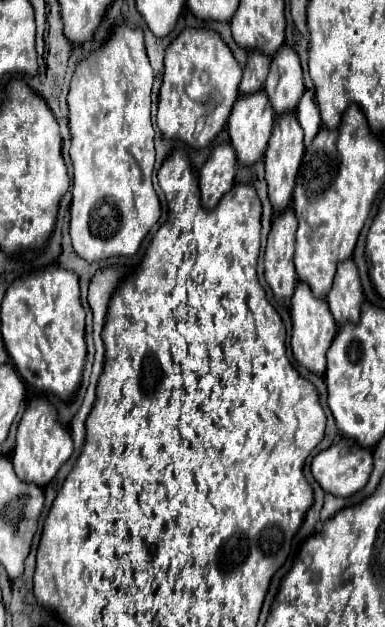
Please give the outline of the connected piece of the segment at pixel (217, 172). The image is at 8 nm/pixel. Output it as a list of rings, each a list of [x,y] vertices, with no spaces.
[[[219,144],[199,170],[201,204],[205,208],[215,208],[221,196],[233,188],[235,170],[237,170],[237,156],[233,146]]]

